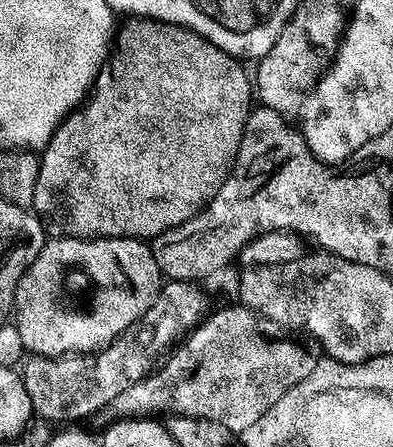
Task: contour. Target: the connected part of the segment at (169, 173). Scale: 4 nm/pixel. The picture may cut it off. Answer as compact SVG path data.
M134 18L116 27L115 41L111 46L111 53L104 66L97 74L91 93L73 113L64 118L57 125L57 130L51 140L40 151L39 180L35 180L35 196L32 211L41 219L46 235L55 238L140 238L152 240L165 230L175 228L187 220L191 220L200 210L204 210L207 203L219 192L223 180L233 167L233 158L241 143L241 136L245 121L254 101L255 90L251 85L251 78L245 75L245 70L238 59L227 52L215 48L203 36L191 32L182 26L170 22L160 22L154 18Z

